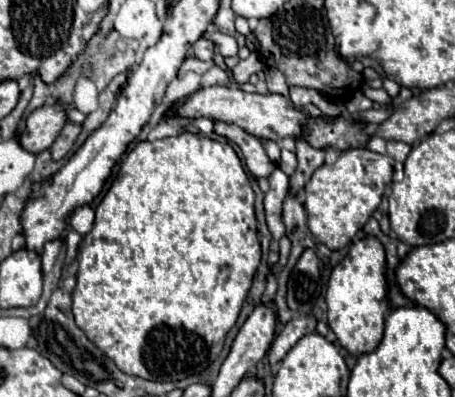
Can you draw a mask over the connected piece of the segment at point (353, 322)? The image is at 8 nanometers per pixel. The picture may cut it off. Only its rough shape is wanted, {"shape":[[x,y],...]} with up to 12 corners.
{"shape":[[363,237],[331,271],[327,319],[351,355],[373,353],[389,311],[385,251]]}

